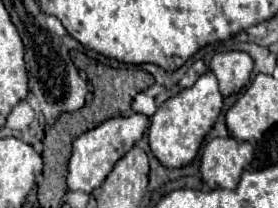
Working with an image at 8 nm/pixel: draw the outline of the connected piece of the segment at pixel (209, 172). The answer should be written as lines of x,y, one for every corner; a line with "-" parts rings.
233,136
213,138
201,156
201,176
209,188
237,188
243,168
253,160
253,146

